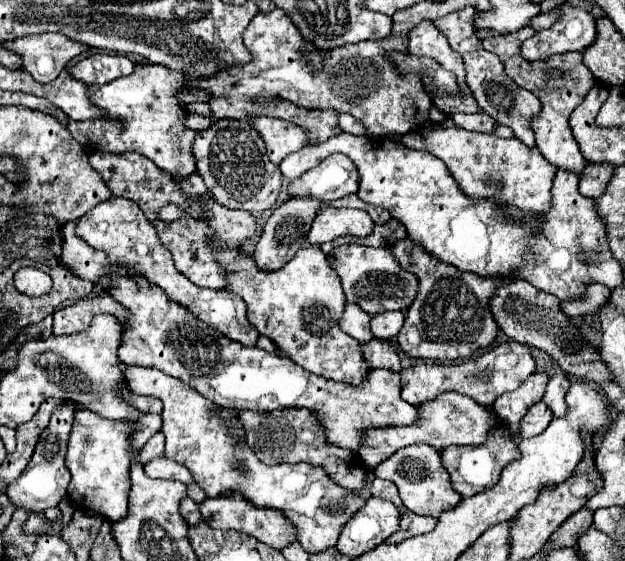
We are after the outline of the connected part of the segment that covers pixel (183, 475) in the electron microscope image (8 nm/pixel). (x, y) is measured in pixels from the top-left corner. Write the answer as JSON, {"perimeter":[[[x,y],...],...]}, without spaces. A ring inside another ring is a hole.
{"perimeter":[[[166,457],[162,459],[154,459],[152,463],[146,463],[144,465],[144,471],[148,477],[154,477],[154,479],[174,479],[174,481],[180,481],[180,483],[194,483],[190,471],[186,471],[180,463],[174,463]]]}

